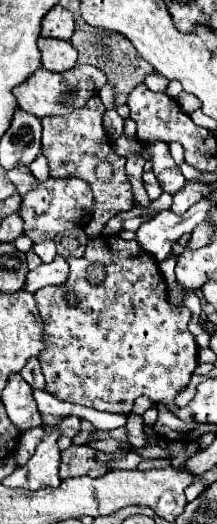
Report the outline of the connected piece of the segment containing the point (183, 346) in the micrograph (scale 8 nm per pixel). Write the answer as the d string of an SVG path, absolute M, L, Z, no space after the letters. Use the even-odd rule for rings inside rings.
M102 235L86 245L82 257L66 259L70 275L64 285L44 287L34 293L38 311L44 321L44 351L40 353L40 365L46 379L46 391L58 395L62 401L86 405L98 411L128 413L136 397L146 395L154 403L164 403L168 409L174 407L174 395L190 381L198 361L198 345L194 335L188 331L190 311L188 307L176 307L168 301L166 281L158 271L158 263L152 255L146 255L136 241L124 241L116 235ZM86 265L102 265L106 277L102 283L92 285L86 275ZM66 293L74 293L76 305L68 305Z

